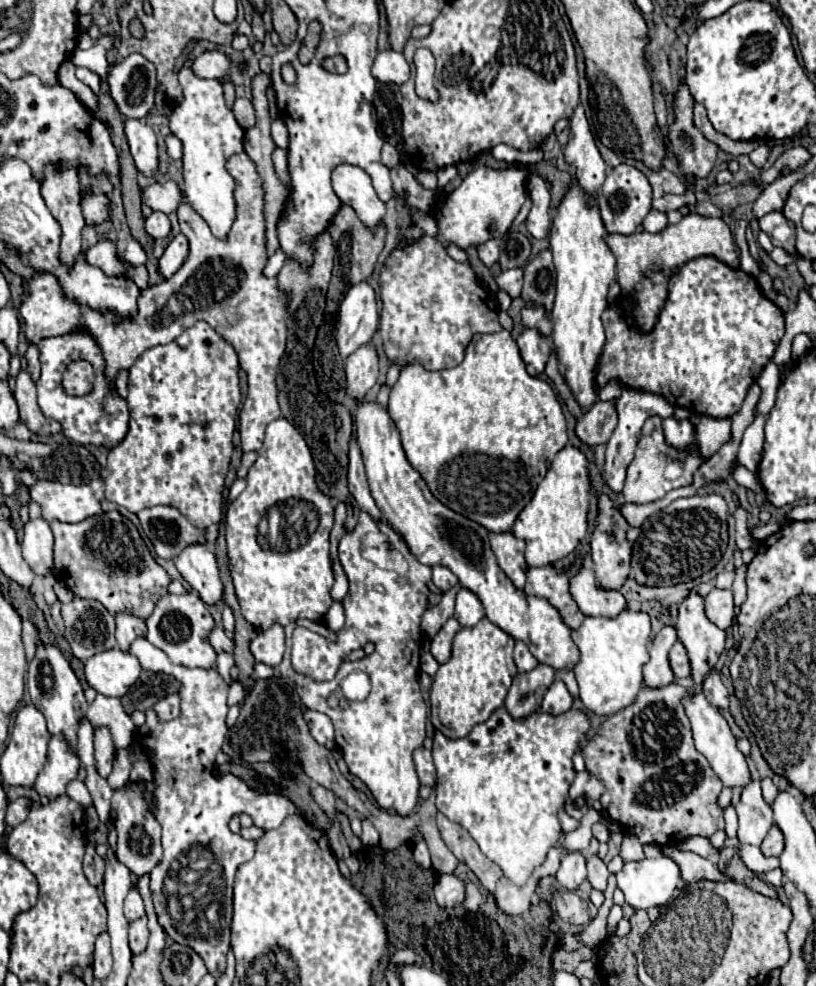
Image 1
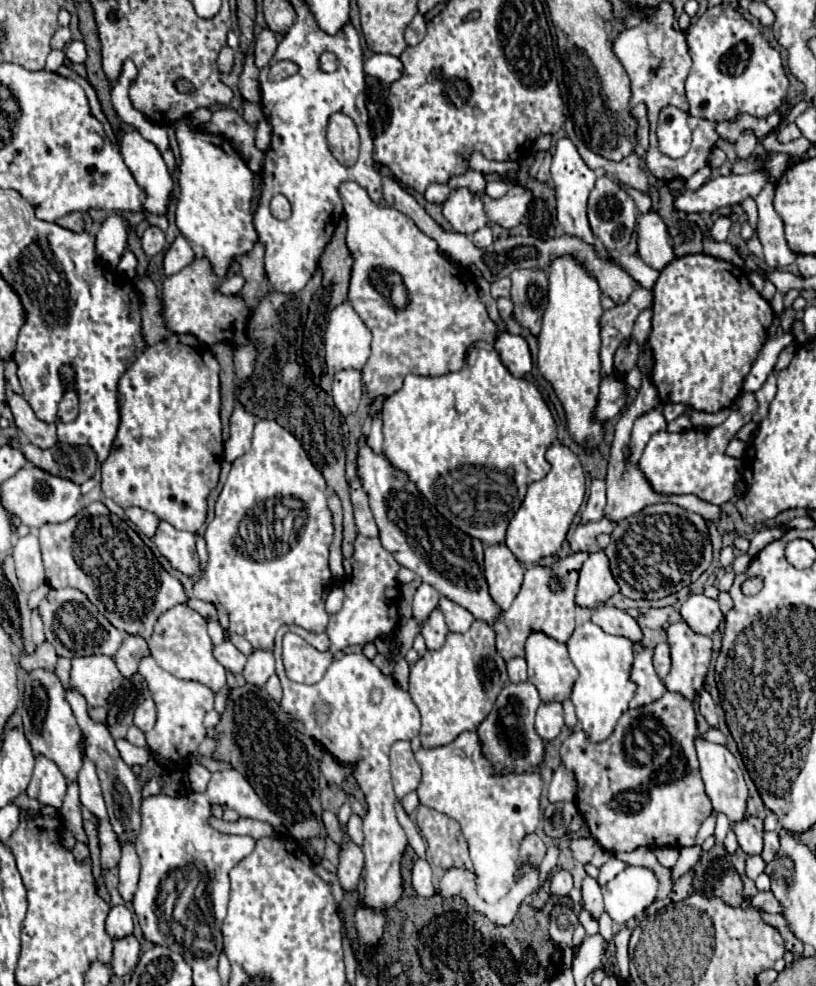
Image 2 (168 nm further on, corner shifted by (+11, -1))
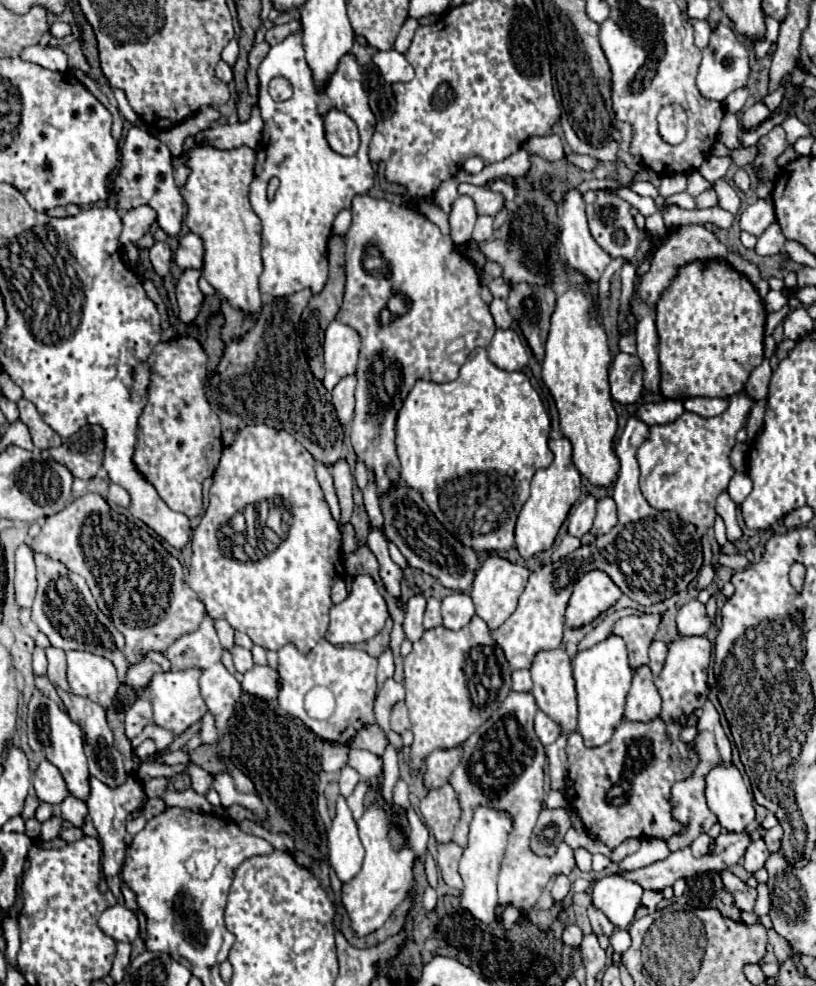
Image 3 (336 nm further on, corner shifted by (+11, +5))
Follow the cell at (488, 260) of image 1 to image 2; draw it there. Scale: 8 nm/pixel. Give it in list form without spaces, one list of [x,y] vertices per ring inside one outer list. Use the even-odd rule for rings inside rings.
[[[484,226],[484,228],[480,228],[478,232],[474,232],[472,242],[474,242],[478,248],[486,248],[488,244],[492,244],[492,230],[490,230],[490,226]]]

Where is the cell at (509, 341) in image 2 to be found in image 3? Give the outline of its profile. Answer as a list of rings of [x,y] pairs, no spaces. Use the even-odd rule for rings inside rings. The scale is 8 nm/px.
[[[496,330],[488,346],[488,356],[498,368],[510,372],[518,372],[528,364],[526,348],[514,330]]]

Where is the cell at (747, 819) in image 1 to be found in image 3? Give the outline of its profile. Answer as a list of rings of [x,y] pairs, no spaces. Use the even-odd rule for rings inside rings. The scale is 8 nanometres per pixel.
[[[752,840],[746,850],[746,856],[744,856],[744,868],[748,872],[756,872],[758,868],[764,866],[768,856],[770,856],[770,852],[768,852],[764,840]]]

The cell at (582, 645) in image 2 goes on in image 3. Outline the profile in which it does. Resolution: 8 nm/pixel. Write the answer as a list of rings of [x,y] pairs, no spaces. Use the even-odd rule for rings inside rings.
[[[610,634],[592,648],[580,650],[572,660],[572,666],[578,692],[578,732],[582,734],[586,746],[602,746],[612,738],[614,728],[624,716],[624,702],[632,684],[626,642],[620,636]]]

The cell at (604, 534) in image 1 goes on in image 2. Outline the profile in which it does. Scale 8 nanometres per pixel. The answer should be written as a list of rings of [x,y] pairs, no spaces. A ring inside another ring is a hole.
[[[602,550],[592,552],[580,570],[576,606],[594,608],[598,604],[604,604],[616,592],[618,592],[618,584],[610,572],[606,554]]]

